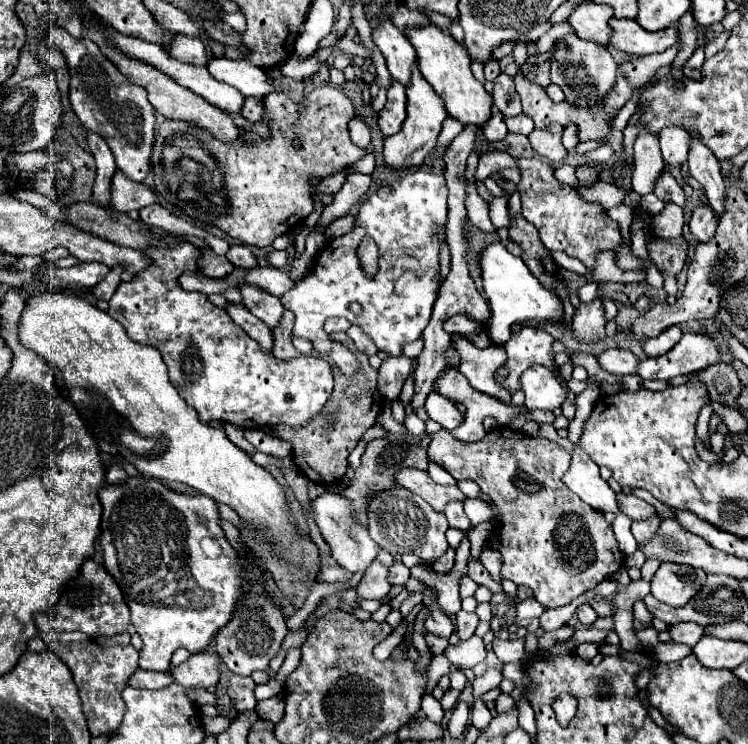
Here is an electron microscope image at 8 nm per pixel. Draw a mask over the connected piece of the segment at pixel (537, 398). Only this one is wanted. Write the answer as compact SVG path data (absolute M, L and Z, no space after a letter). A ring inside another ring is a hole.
M531 367L519 379L525 393L527 409L549 409L557 411L565 403L565 389L557 383L547 367Z

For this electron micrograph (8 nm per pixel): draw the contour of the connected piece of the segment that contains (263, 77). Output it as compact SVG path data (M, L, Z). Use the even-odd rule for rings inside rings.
M213 57L213 59L209 59L207 69L219 81L239 89L245 97L263 99L265 95L279 89L263 69L251 65L247 59L231 61L231 59L225 59L225 57L219 57L219 59Z

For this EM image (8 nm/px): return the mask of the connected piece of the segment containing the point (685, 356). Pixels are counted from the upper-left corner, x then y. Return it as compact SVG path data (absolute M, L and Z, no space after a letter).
M687 333L681 341L659 359L643 359L637 363L637 375L647 379L673 379L679 375L701 371L713 363L719 363L715 343L707 335Z

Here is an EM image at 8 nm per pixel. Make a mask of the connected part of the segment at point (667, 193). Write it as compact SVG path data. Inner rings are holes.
M667 169L661 173L661 179L657 179L657 183L653 187L653 193L665 203L671 201L671 203L677 203L677 205L685 205L685 193Z

